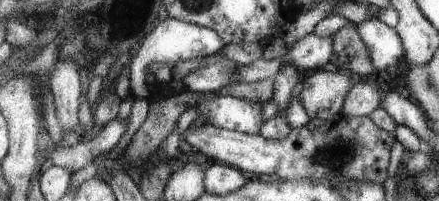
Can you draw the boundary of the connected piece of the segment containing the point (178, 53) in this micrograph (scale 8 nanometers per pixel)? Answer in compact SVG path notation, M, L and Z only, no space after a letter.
M170 17L161 20L143 36L140 46L132 54L128 68L130 69L129 91L135 98L148 100L150 92L146 85L146 68L152 63L173 63L213 55L223 48L223 39L207 27L174 20Z

